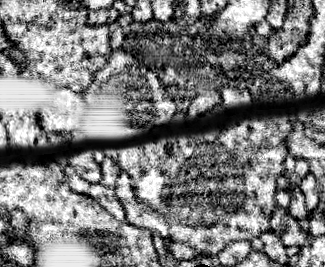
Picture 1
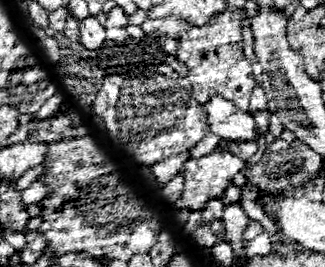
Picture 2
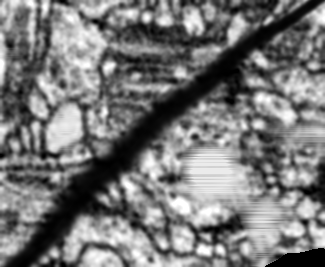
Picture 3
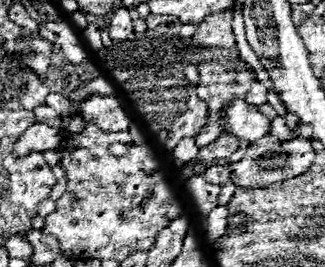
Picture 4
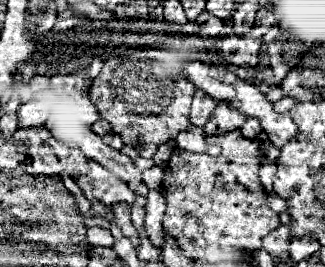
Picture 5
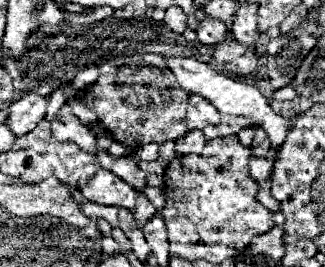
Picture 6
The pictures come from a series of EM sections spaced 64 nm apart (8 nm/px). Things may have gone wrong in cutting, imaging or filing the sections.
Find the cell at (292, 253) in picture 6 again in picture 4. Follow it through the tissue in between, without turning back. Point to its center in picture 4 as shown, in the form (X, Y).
(16, 248)

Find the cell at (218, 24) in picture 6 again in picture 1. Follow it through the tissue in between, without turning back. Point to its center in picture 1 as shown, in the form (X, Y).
(164, 1)

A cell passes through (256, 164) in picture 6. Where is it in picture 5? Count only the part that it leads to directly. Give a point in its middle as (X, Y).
(267, 171)

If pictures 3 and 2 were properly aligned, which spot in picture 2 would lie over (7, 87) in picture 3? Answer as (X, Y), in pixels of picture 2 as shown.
(287, 88)

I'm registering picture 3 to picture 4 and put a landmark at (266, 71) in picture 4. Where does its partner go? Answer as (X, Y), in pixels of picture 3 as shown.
(26, 76)

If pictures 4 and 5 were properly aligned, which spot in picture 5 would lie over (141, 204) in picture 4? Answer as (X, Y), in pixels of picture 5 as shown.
(196, 207)

